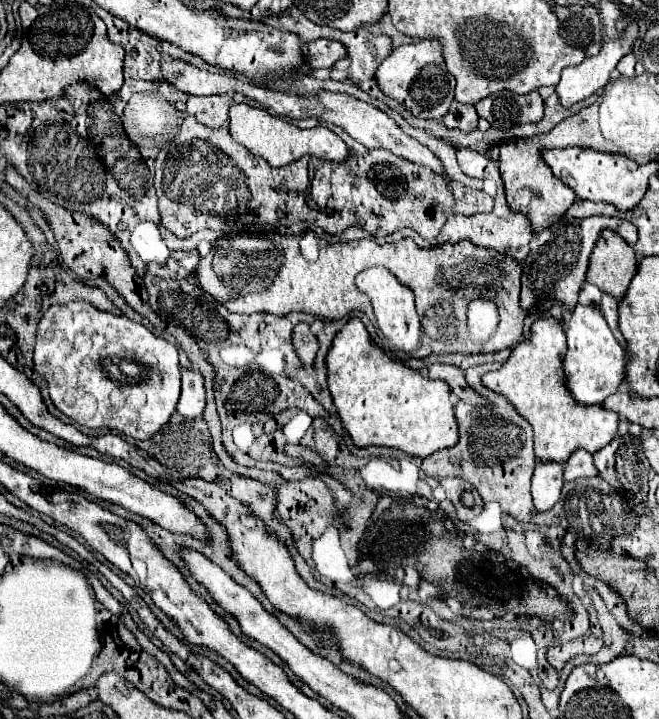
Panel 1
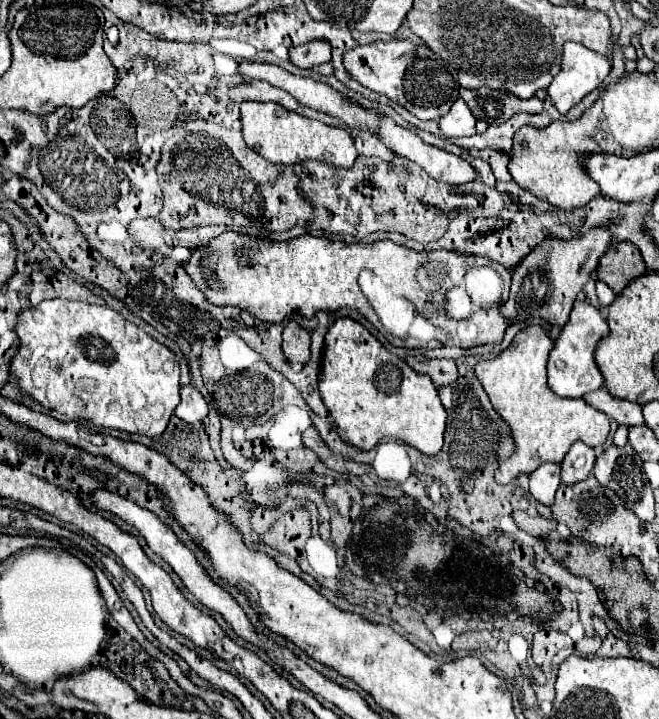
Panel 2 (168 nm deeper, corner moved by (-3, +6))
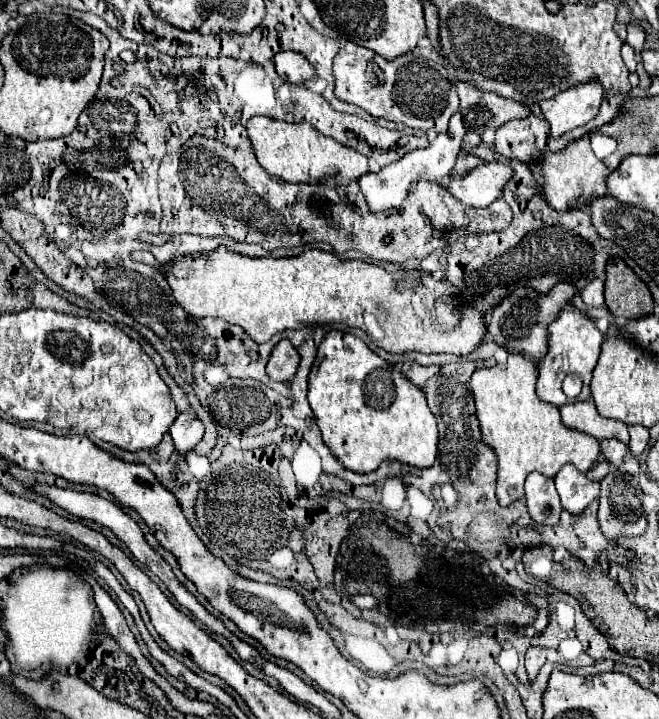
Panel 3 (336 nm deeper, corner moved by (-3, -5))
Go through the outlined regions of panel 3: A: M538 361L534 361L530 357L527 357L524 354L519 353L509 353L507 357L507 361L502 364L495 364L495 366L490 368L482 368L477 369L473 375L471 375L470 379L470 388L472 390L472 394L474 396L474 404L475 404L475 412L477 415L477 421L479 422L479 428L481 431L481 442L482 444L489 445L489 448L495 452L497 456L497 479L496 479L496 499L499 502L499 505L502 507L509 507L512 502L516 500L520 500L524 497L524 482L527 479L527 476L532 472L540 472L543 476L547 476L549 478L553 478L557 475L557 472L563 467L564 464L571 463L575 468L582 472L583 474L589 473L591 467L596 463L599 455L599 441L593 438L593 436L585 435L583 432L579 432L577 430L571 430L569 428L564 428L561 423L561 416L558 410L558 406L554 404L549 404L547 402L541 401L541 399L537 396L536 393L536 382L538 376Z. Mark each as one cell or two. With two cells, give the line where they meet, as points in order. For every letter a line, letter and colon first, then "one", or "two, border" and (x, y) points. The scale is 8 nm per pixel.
A: one

